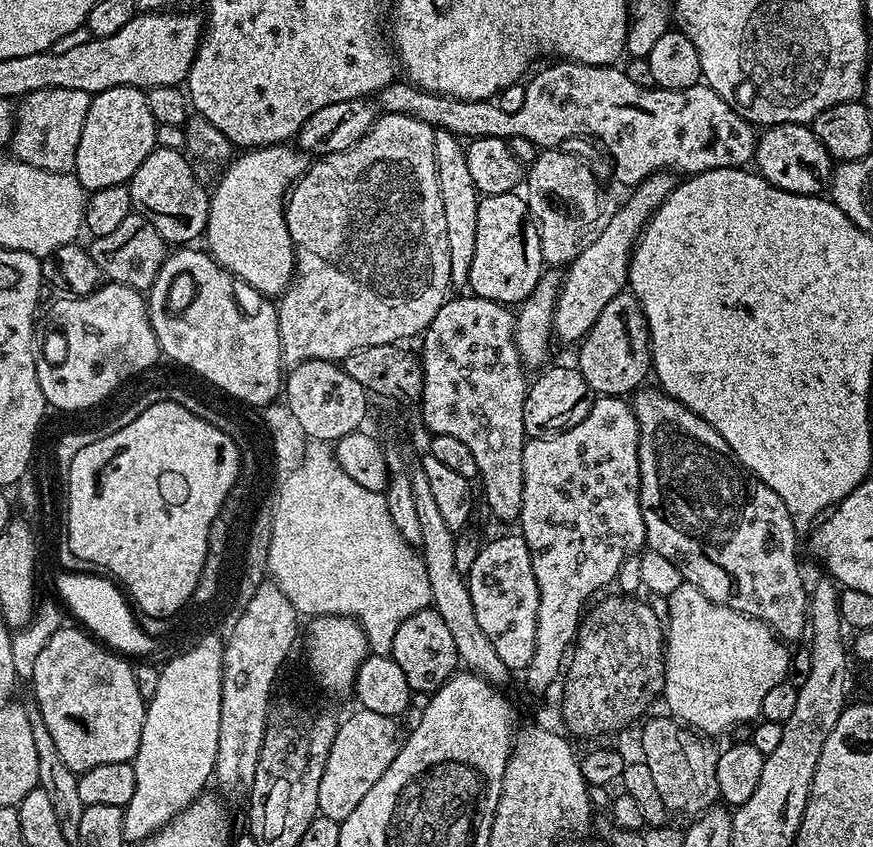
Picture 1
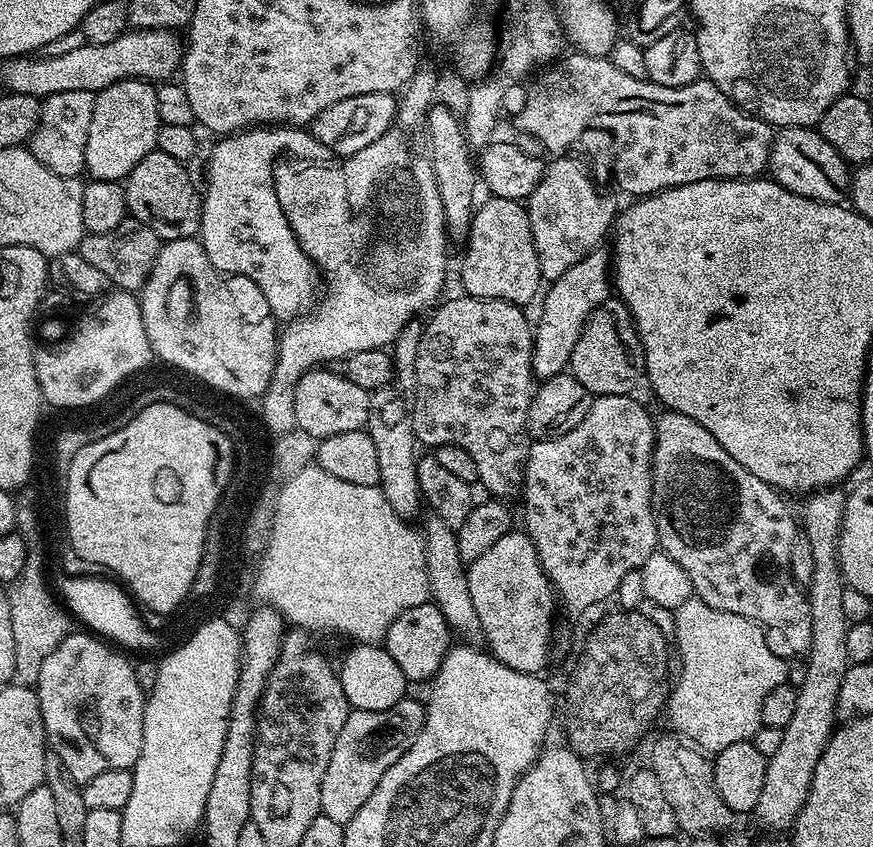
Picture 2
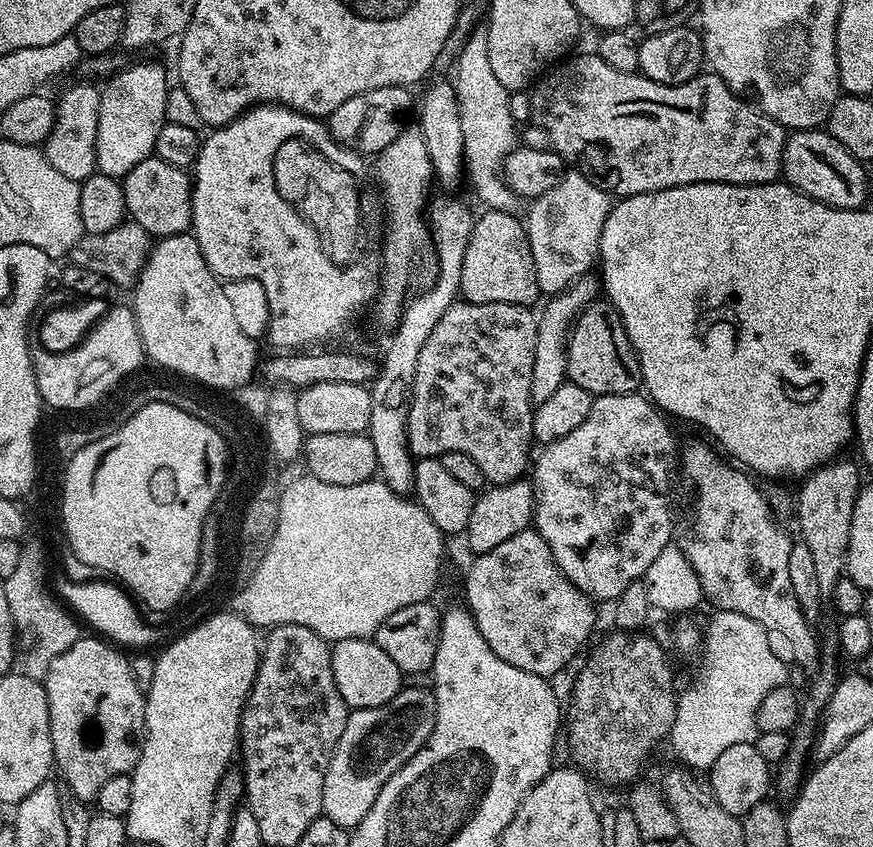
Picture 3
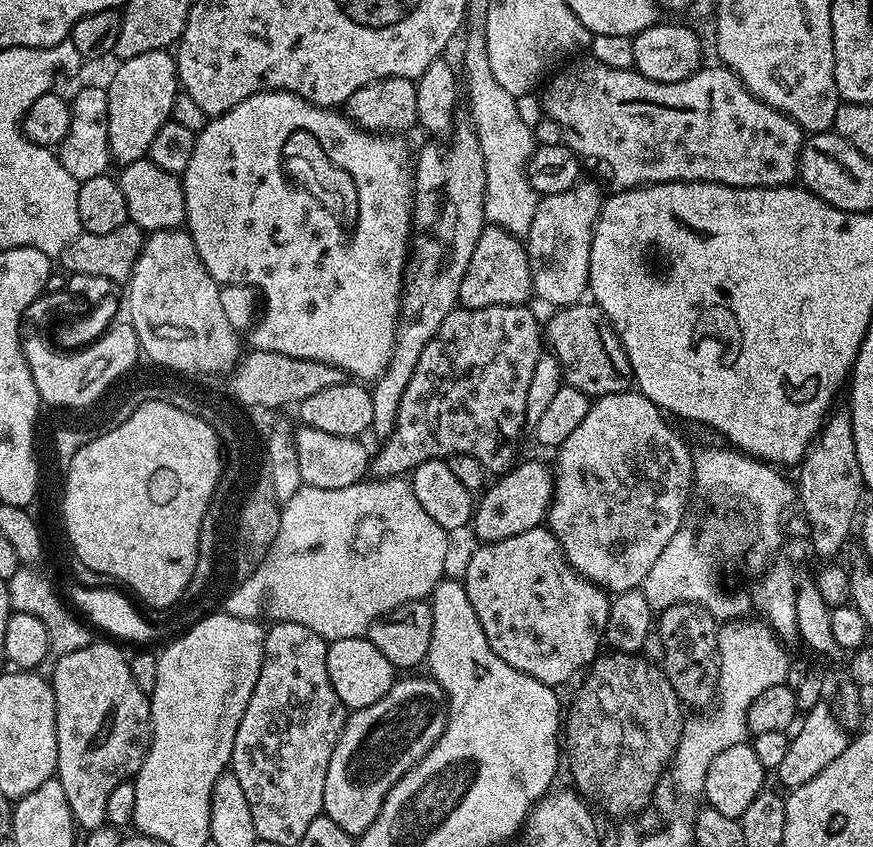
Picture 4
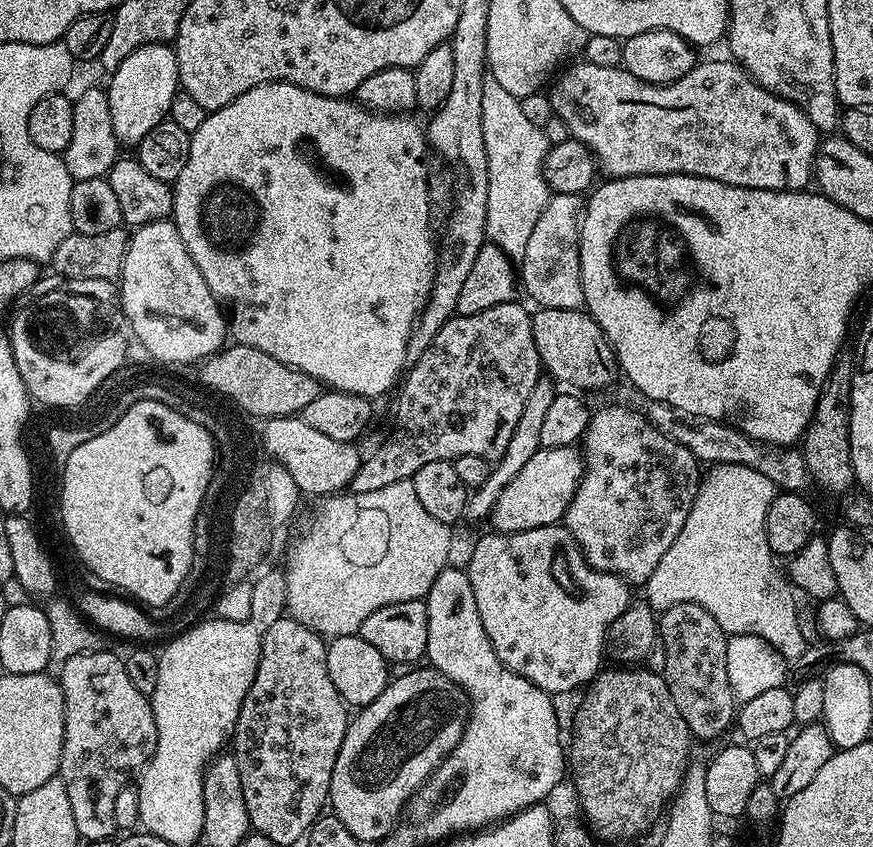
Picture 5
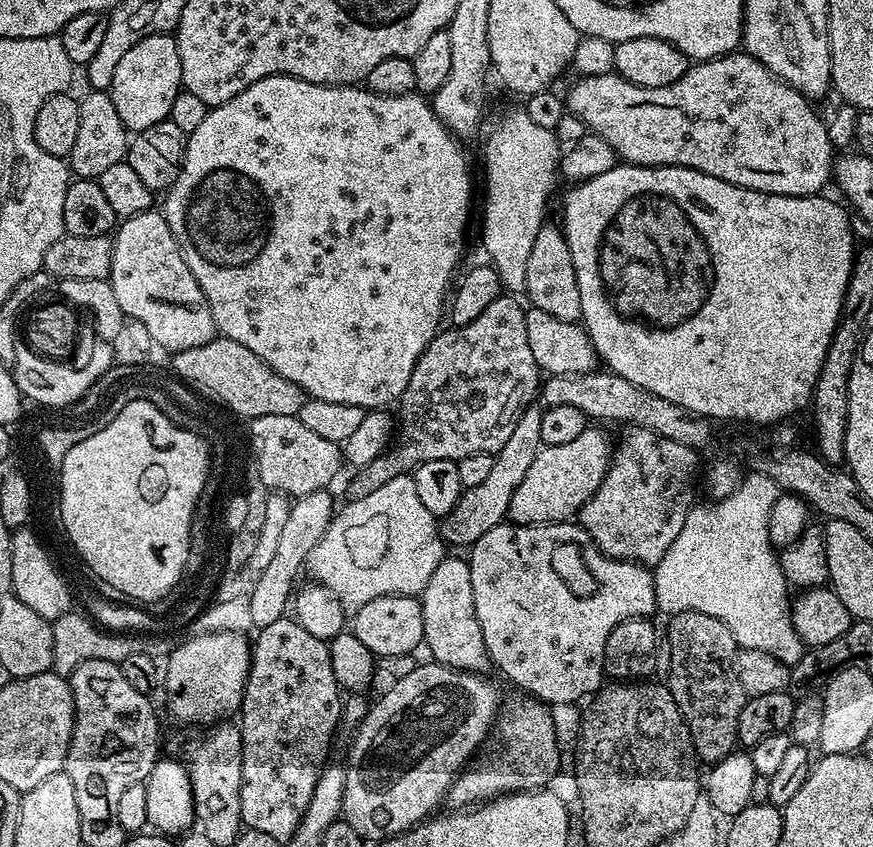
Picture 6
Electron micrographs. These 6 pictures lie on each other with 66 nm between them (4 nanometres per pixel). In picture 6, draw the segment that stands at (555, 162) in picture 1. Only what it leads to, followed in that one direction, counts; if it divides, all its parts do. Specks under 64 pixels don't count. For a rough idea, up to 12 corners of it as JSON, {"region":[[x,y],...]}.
{"region":[[546,222],[527,261],[527,303],[582,317],[563,227]]}

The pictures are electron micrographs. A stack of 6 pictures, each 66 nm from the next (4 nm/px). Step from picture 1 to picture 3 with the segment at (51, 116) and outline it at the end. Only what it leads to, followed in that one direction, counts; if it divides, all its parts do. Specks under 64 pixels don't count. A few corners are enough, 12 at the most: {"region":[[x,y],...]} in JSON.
{"region":[[99,87],[56,104],[44,157],[66,178],[97,171]]}

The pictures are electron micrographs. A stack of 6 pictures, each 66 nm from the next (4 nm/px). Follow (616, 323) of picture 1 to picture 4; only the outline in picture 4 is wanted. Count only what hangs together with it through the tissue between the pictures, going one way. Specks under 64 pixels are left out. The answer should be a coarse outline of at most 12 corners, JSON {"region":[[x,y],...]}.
{"region":[[596,303],[556,308],[546,344],[589,398],[633,387],[630,358]]}

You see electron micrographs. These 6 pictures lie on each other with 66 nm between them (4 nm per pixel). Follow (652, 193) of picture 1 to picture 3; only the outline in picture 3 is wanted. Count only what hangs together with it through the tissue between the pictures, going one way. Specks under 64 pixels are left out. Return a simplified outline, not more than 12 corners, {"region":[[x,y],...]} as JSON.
{"region":[[580,276],[543,301],[534,338],[533,405],[568,380],[568,334],[598,296]]}

